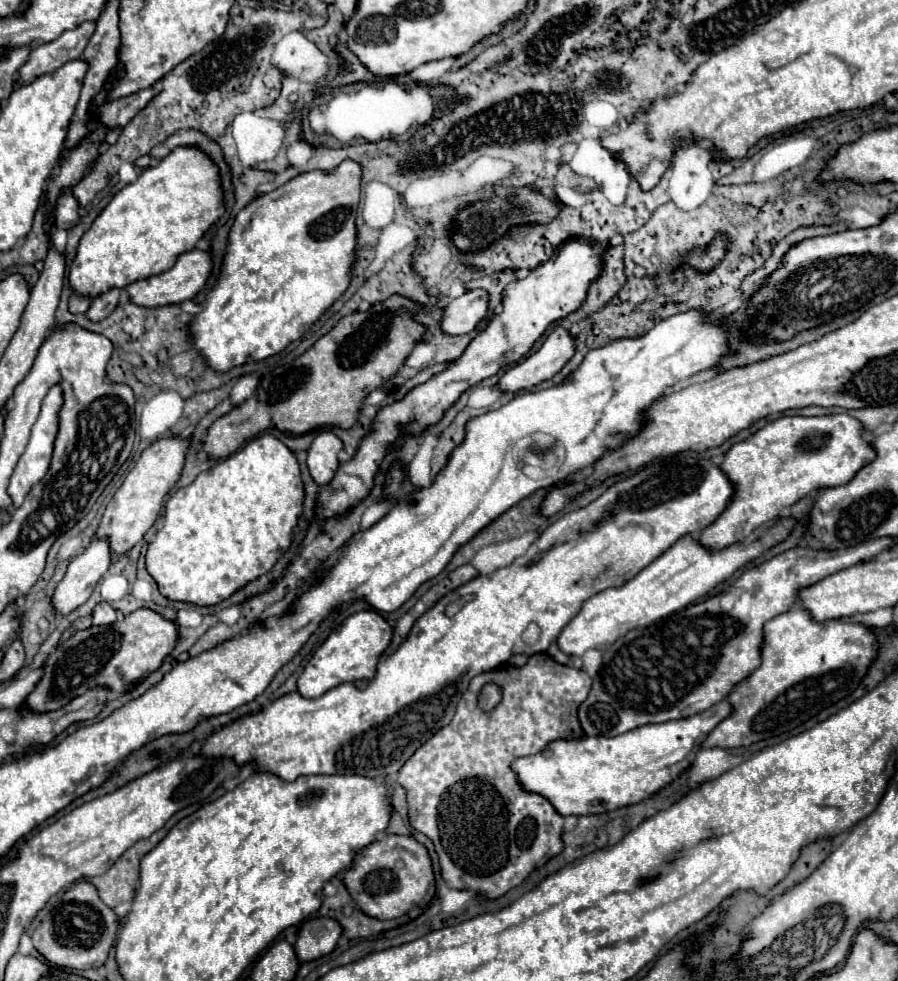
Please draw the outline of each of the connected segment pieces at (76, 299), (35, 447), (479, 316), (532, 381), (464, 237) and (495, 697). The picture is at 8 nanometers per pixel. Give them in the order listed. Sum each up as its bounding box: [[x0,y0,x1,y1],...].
[[70,294,90,312],[8,384,64,506],[442,288,488,334],[498,328,574,394],[454,186,558,250],[478,684,500,712]]

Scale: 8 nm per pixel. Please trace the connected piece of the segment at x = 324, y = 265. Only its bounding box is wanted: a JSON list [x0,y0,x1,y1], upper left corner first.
[192,160,362,372]

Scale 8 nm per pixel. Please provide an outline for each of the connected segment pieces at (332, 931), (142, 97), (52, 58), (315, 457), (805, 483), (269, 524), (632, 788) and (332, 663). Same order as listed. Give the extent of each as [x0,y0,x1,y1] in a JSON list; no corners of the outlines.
[[294,916,342,962],[98,86,158,128],[18,22,96,84],[308,432,342,484],[698,414,874,550],[146,434,304,606],[510,700,730,816],[298,610,392,698]]

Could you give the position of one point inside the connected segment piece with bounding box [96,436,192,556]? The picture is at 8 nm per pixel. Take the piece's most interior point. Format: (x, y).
(133, 509)

